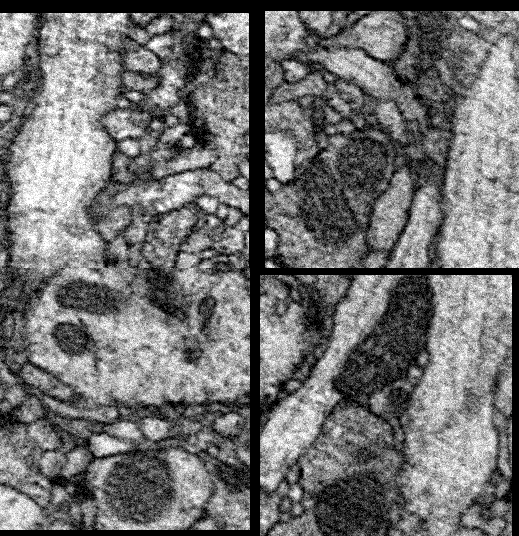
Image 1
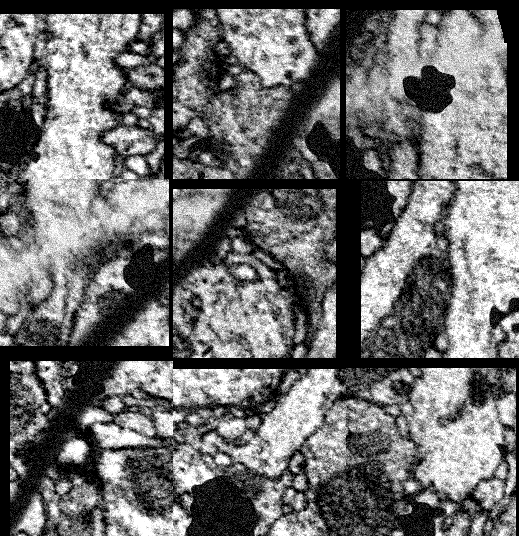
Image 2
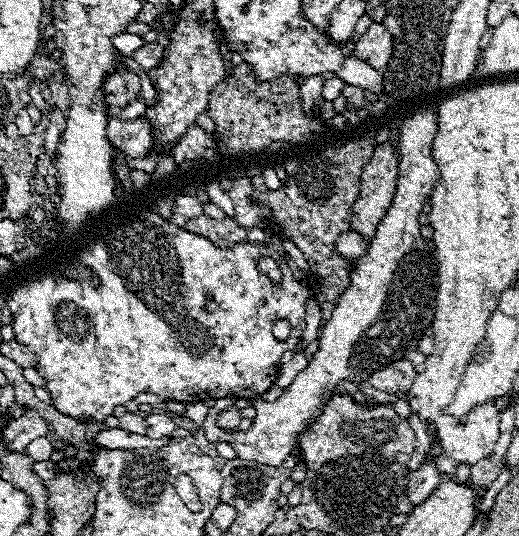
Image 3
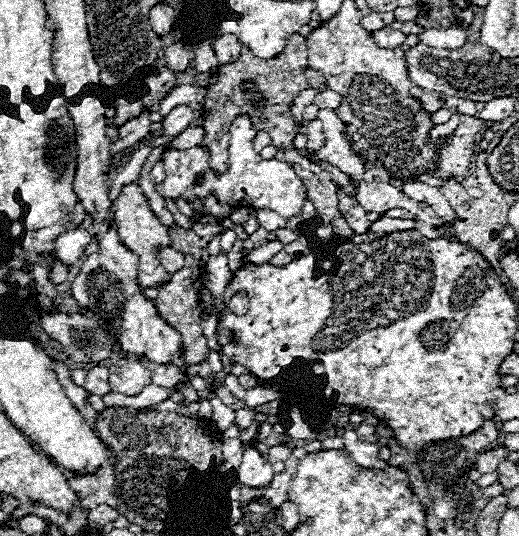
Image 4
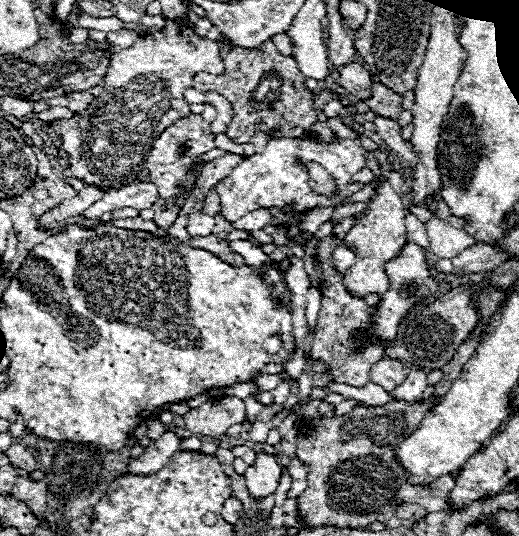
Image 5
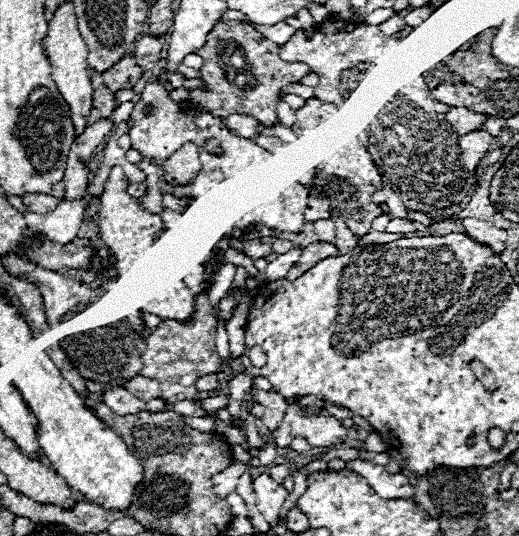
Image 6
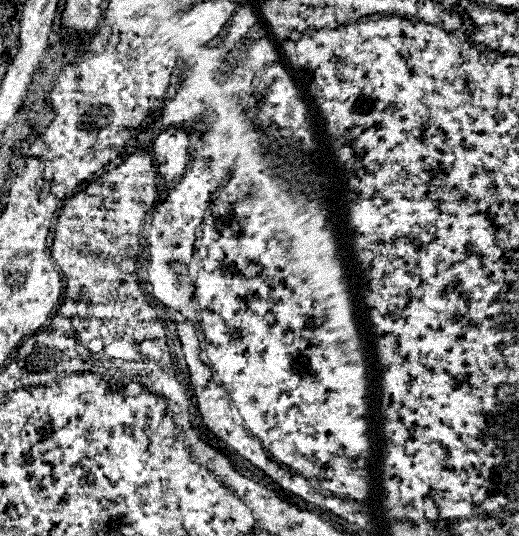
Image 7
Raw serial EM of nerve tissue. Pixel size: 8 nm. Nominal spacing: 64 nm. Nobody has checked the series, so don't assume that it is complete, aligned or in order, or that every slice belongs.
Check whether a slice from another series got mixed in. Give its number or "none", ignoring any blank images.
7

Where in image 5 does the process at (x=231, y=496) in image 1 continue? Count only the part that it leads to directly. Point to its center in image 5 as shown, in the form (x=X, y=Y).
(x=253, y=526)

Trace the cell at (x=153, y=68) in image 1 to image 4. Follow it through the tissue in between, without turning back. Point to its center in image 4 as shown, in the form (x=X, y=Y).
(x=392, y=38)

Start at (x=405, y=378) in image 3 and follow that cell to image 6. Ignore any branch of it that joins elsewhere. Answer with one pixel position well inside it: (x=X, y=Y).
(x=144, y=388)

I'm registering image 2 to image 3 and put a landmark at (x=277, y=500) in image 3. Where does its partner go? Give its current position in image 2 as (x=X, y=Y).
(x=278, y=509)

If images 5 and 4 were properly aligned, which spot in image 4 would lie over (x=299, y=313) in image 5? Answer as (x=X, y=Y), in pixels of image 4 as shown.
(x=219, y=313)

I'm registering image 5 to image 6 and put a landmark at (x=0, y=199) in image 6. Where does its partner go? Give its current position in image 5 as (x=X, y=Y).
(x=505, y=216)

